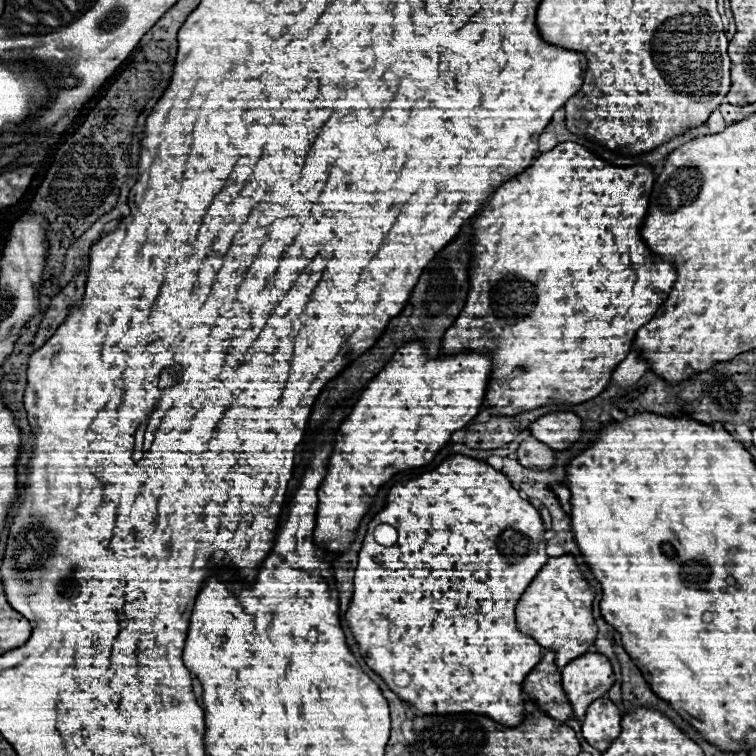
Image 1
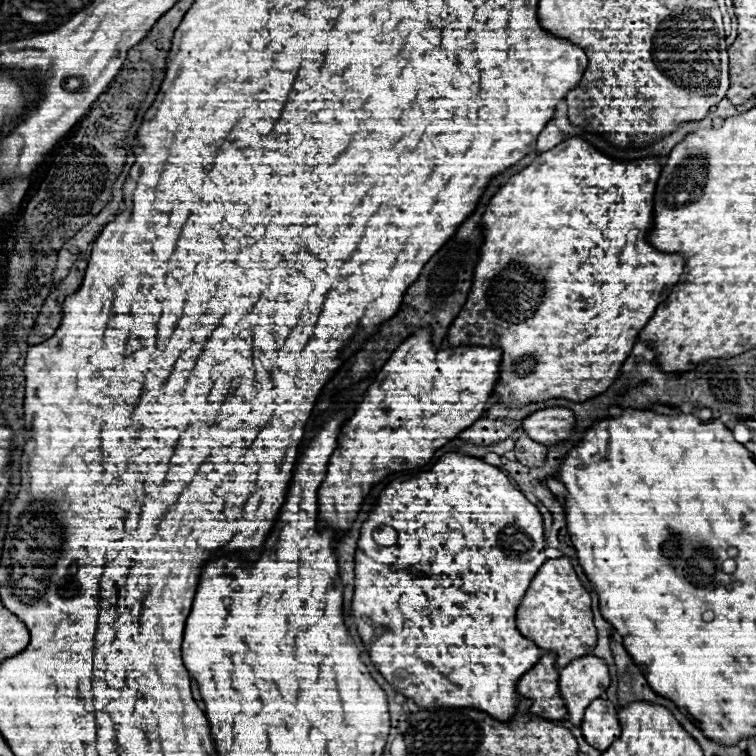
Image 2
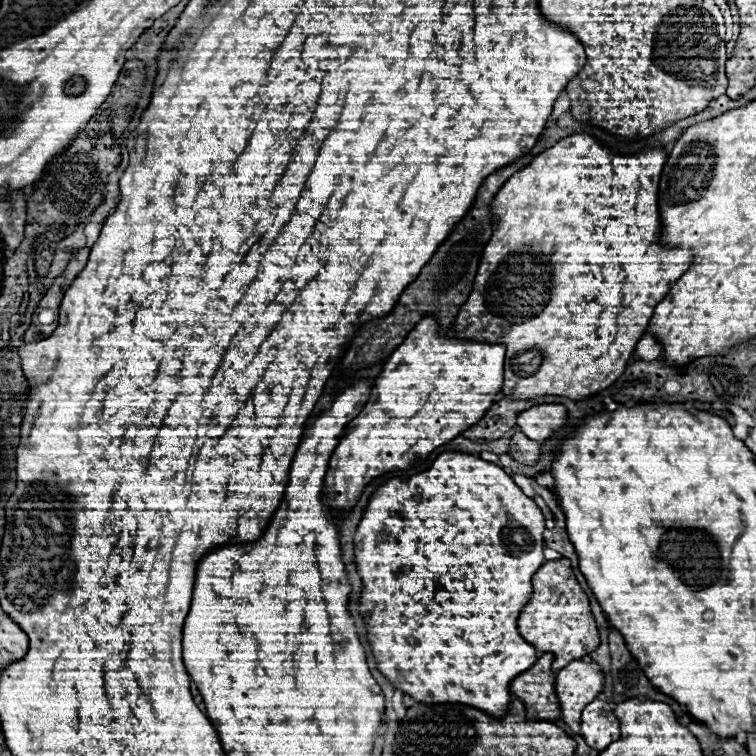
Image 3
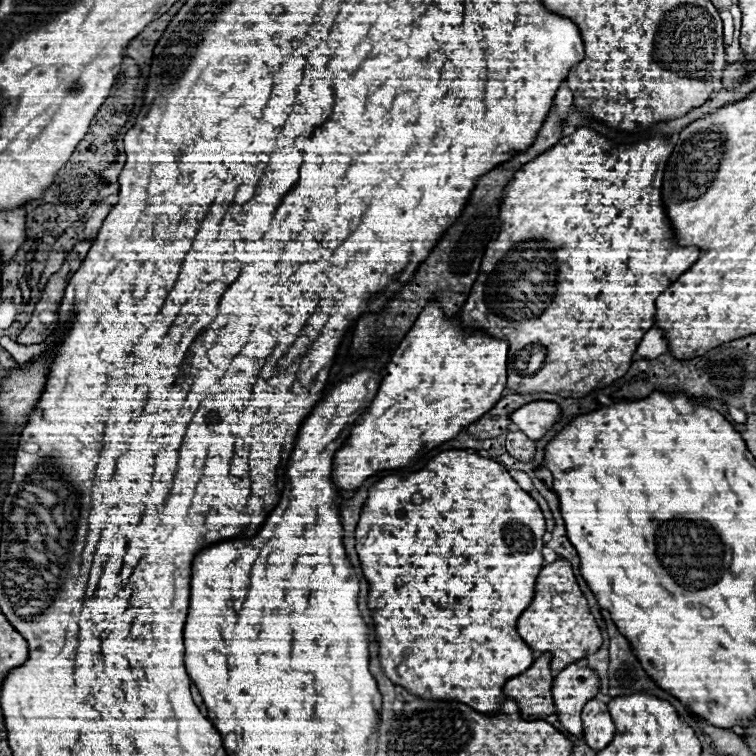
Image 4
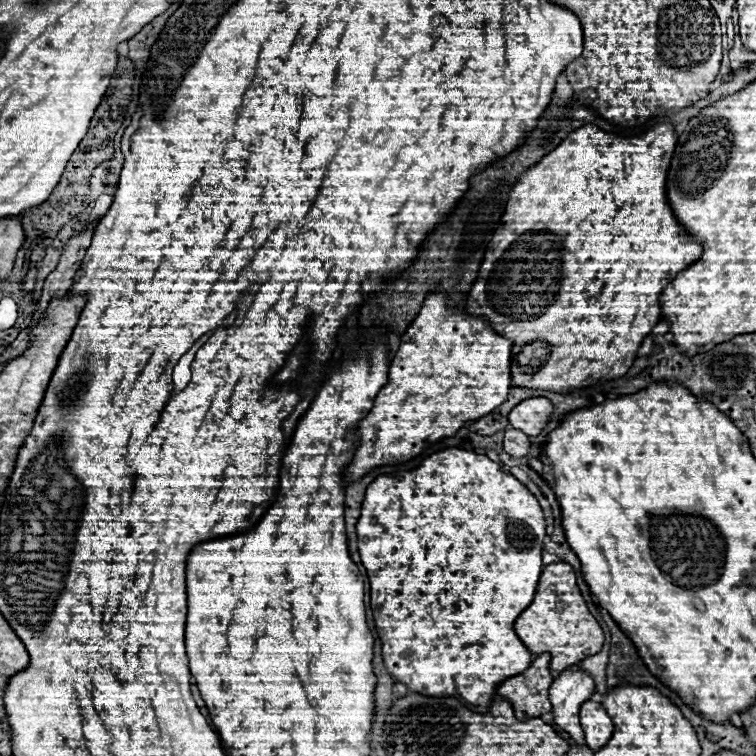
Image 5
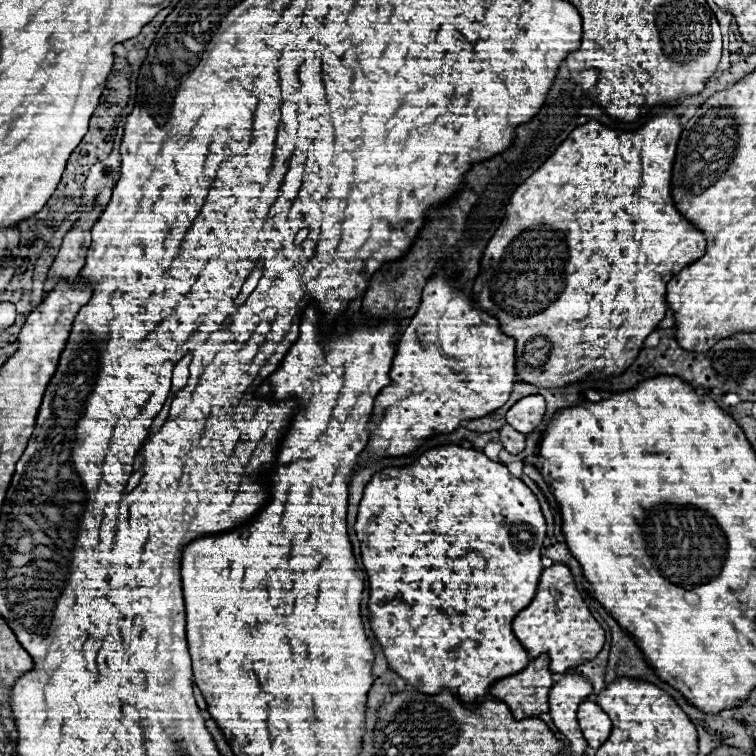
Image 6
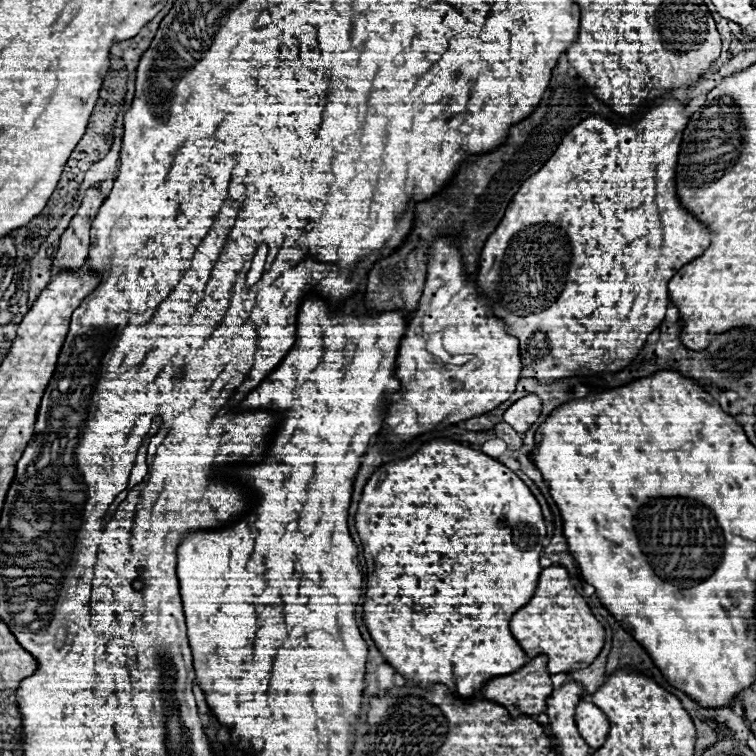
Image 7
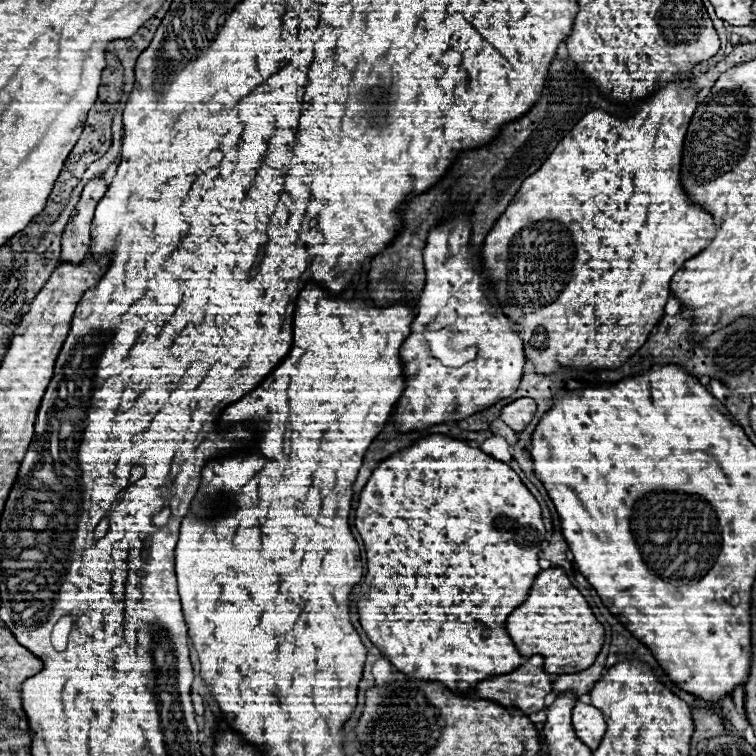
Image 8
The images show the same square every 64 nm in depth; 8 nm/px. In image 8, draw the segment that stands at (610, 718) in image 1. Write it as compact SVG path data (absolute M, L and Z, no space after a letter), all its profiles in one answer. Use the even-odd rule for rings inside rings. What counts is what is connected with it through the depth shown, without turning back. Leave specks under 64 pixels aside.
M576 702L572 710L572 726L576 736L590 748L598 748L604 732L606 732L606 722L602 718L602 712L594 708L592 704Z

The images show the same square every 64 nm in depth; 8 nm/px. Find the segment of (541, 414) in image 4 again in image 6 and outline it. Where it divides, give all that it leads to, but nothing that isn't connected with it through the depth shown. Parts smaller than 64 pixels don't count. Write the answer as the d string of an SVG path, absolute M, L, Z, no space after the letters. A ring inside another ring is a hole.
M532 394L526 396L522 400L518 400L518 404L514 404L508 412L506 412L506 422L516 428L522 434L530 434L536 430L536 426L540 424L542 416L546 412L546 402L542 396Z

